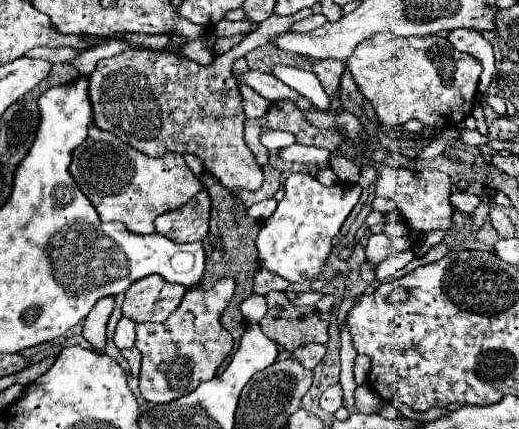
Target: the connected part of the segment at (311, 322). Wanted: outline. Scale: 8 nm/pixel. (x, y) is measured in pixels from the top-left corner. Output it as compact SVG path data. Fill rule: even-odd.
M270 291L266 295L266 303L268 303L268 311L266 311L264 319L260 321L260 327L262 327L264 335L270 337L272 341L276 341L278 345L282 345L284 351L292 353L302 345L308 345L308 343L322 343L324 345L328 341L330 309L332 309L332 303L334 303L332 295L324 295L312 307L294 307L282 291Z

